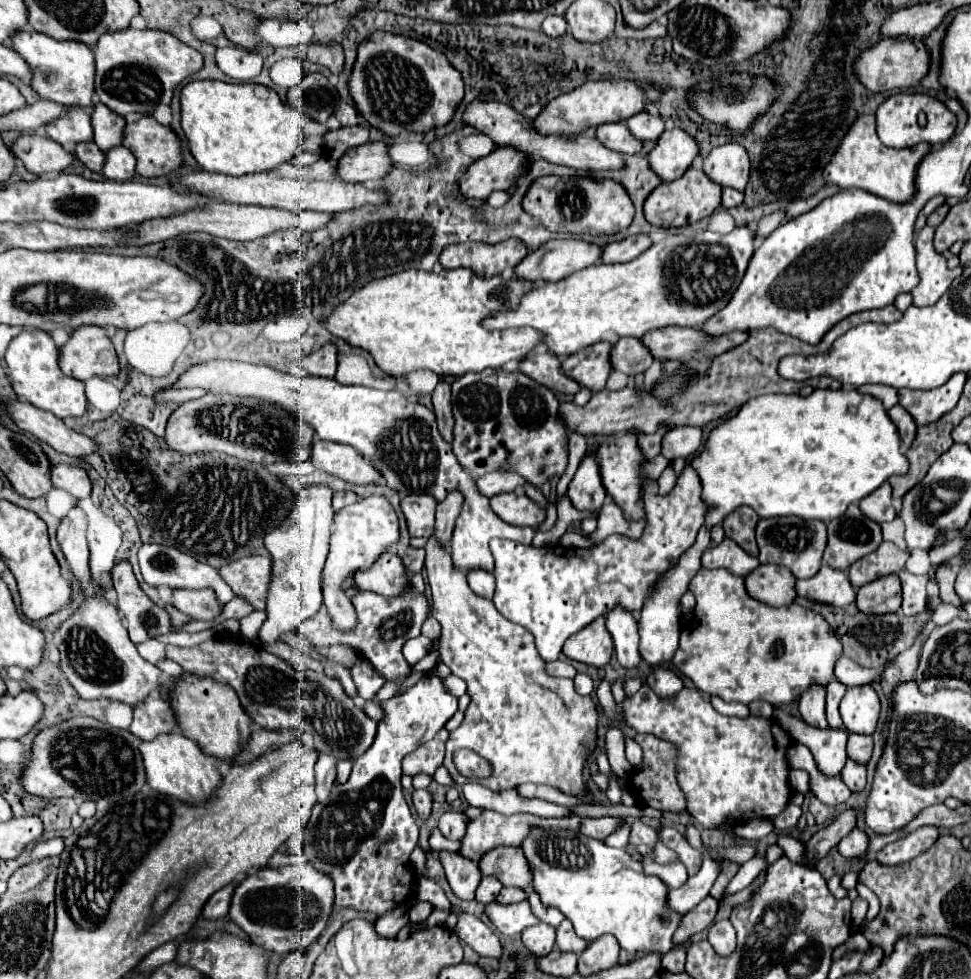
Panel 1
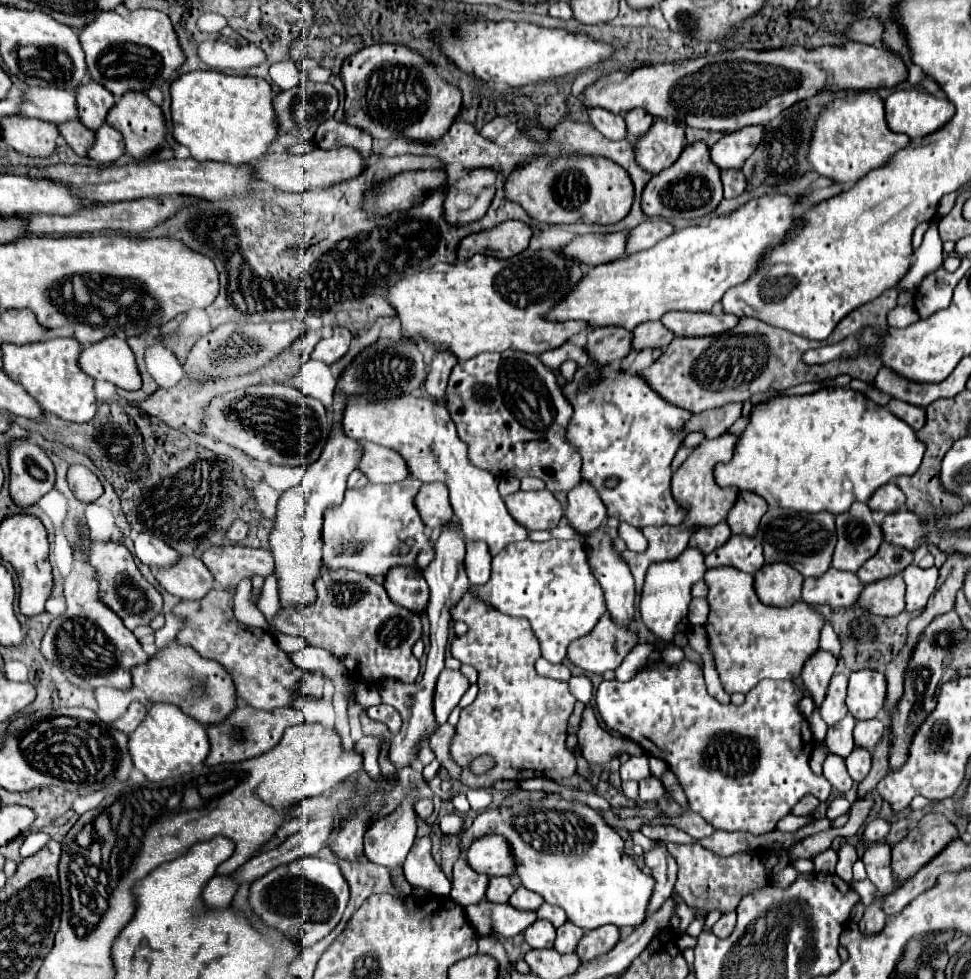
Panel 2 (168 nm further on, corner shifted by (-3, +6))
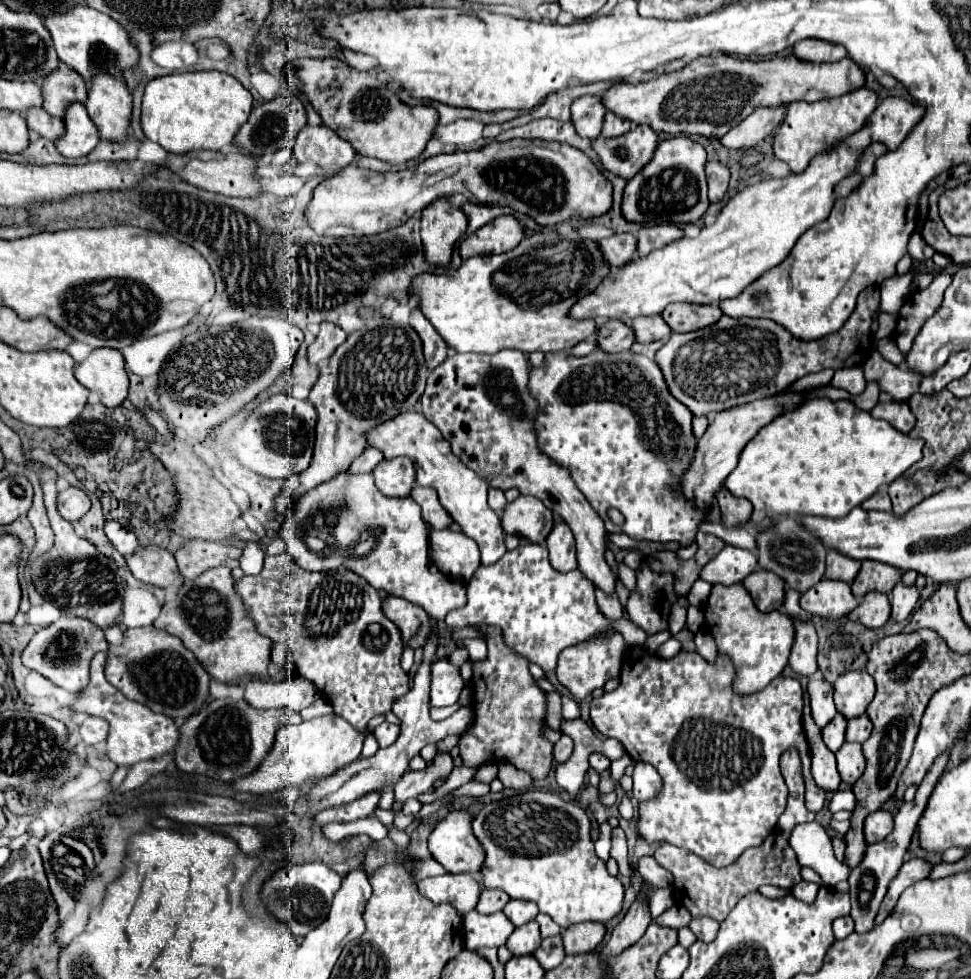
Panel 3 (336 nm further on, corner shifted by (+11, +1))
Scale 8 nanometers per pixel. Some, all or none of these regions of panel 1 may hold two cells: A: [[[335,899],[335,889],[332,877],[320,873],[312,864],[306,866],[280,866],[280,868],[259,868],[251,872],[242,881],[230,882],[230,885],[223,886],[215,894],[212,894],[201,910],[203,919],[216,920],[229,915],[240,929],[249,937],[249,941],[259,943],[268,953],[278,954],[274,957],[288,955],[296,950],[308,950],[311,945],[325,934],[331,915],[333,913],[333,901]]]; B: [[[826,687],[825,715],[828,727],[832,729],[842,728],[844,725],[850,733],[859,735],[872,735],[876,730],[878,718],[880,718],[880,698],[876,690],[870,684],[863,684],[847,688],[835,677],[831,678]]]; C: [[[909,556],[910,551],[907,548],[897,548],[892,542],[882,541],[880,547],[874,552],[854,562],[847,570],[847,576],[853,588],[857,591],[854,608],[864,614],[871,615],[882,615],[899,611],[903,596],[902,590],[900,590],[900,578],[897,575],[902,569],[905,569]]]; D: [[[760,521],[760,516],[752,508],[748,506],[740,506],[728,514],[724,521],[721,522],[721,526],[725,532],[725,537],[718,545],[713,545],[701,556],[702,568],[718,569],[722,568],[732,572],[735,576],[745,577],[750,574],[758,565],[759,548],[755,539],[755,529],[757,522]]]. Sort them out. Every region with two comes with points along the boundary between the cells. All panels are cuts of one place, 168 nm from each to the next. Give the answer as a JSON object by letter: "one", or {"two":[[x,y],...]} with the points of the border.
{"A":{"two":[[241,881],[232,894],[228,909],[229,914]]},"B":{"two":[[847,688],[838,704],[838,711],[843,724]]},"C":{"two":[[896,575],[892,573],[878,577],[865,583],[857,591]]},"D":{"two":[[724,537],[729,537],[756,557]]}}

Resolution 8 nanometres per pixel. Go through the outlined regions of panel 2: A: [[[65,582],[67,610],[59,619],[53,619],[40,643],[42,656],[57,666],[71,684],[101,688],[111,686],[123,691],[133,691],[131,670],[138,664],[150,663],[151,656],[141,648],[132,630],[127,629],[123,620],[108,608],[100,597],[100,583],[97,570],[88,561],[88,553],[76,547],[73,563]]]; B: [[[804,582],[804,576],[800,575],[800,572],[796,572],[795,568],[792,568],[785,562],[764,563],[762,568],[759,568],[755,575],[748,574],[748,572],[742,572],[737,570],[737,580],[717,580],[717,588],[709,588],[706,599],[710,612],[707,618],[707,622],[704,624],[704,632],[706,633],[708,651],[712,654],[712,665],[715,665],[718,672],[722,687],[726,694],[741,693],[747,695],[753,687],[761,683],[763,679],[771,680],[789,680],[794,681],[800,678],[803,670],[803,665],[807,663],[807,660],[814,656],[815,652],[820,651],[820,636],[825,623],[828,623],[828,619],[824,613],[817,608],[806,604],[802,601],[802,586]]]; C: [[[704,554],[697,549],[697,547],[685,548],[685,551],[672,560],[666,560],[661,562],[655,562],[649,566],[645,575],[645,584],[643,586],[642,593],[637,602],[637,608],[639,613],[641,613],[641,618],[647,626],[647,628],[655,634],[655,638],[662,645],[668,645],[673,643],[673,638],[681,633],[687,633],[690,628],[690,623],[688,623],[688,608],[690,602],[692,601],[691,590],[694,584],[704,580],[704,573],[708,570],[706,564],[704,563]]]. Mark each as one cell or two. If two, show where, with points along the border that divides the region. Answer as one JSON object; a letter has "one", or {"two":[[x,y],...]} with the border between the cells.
{"A":"one","B":{"two":[[754,575],[754,591],[764,603],[788,606],[800,600]]},"C":"one"}

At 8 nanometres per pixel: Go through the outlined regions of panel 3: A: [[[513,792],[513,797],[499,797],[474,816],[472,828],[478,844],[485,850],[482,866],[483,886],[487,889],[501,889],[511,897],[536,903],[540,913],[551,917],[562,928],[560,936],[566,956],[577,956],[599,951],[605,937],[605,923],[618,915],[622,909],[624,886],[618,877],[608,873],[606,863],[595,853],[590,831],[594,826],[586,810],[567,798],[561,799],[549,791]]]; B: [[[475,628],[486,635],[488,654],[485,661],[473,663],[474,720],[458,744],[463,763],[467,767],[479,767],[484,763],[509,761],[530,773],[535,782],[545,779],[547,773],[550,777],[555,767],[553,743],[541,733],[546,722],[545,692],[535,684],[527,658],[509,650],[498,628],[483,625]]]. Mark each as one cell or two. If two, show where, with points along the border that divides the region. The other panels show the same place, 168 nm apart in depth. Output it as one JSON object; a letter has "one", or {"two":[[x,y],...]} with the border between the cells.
{"A":{"two":[[604,924],[599,921],[588,920],[576,922],[562,929]]},"B":"one"}

